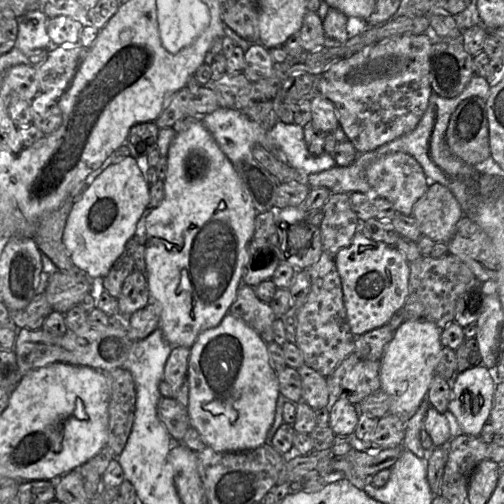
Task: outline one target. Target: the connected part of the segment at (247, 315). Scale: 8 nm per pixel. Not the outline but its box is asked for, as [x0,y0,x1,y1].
[229,286,277,343]

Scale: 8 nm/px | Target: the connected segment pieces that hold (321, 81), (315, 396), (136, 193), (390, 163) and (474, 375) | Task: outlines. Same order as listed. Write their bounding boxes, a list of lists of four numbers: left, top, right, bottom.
[[317,31,434,153],[297,364,332,409],[63,156,150,279],[366,152,428,215],[448,365,497,437]]

